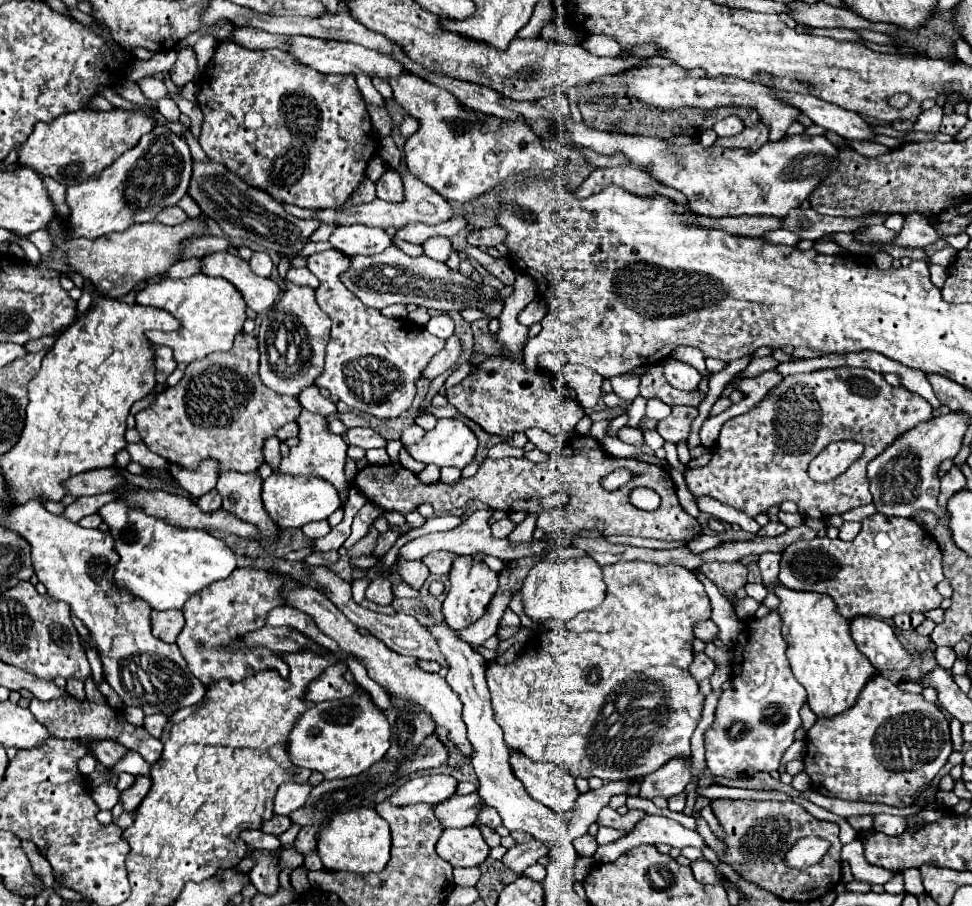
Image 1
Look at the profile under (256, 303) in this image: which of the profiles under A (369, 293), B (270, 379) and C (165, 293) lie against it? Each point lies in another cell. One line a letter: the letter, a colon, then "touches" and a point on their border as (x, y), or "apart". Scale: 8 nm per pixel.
A: apart
B: touches (275, 303)
C: touches (231, 283)

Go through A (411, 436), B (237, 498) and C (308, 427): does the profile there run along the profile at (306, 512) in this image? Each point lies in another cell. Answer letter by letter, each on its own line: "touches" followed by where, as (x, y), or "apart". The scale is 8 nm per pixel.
A: apart
B: touches (265, 508)
C: touches (316, 477)

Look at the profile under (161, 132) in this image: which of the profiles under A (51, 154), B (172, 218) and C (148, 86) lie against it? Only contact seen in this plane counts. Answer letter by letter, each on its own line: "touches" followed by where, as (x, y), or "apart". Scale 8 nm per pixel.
A: touches (115, 160)
B: touches (164, 209)
C: apart

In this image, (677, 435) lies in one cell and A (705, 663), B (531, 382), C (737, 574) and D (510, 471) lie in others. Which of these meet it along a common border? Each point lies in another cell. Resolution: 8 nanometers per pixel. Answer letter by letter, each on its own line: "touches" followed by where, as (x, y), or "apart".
A: apart
B: apart
C: apart
D: apart

